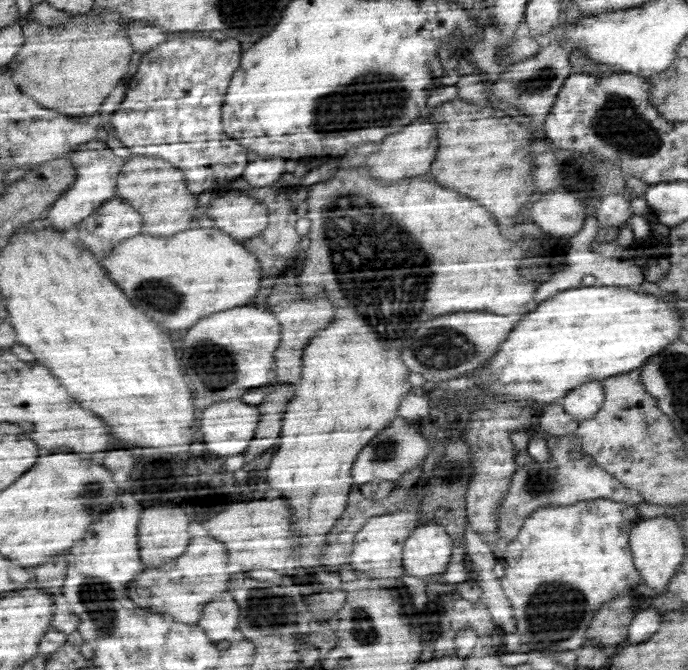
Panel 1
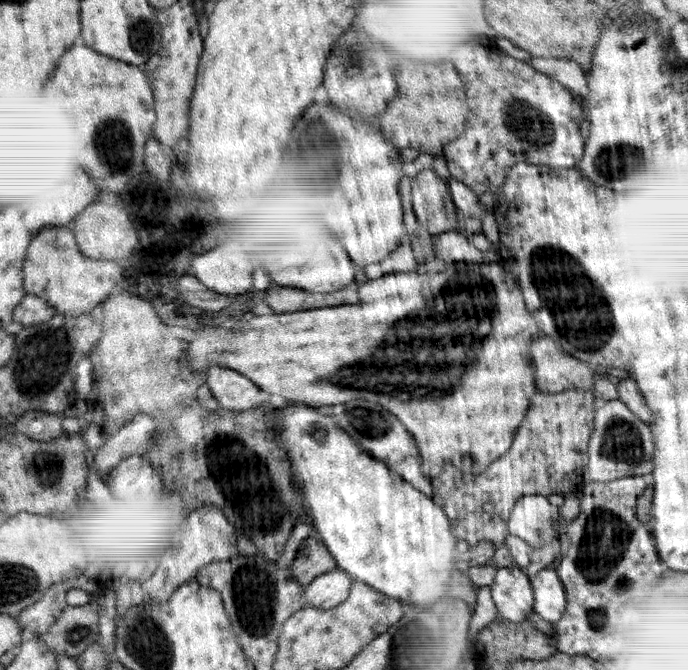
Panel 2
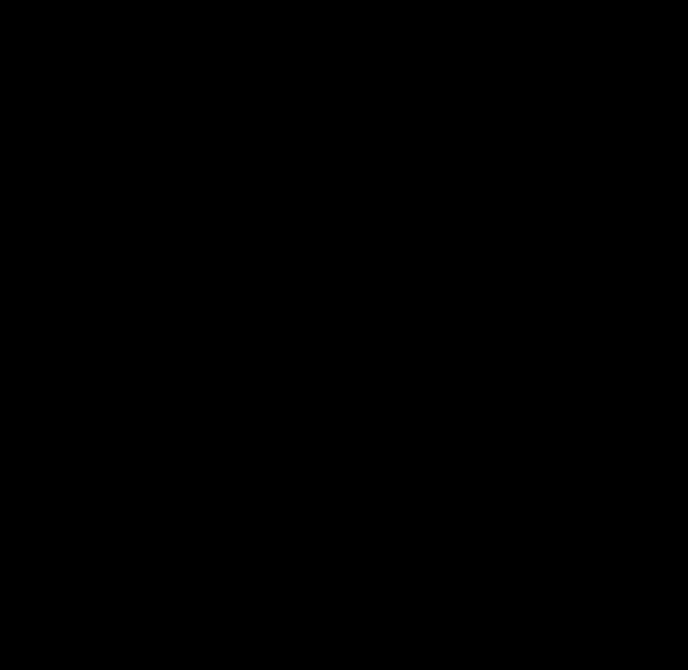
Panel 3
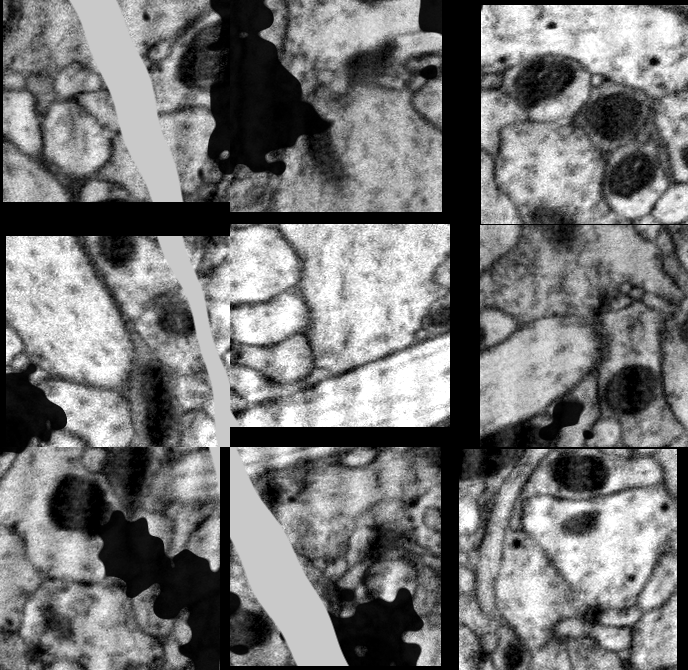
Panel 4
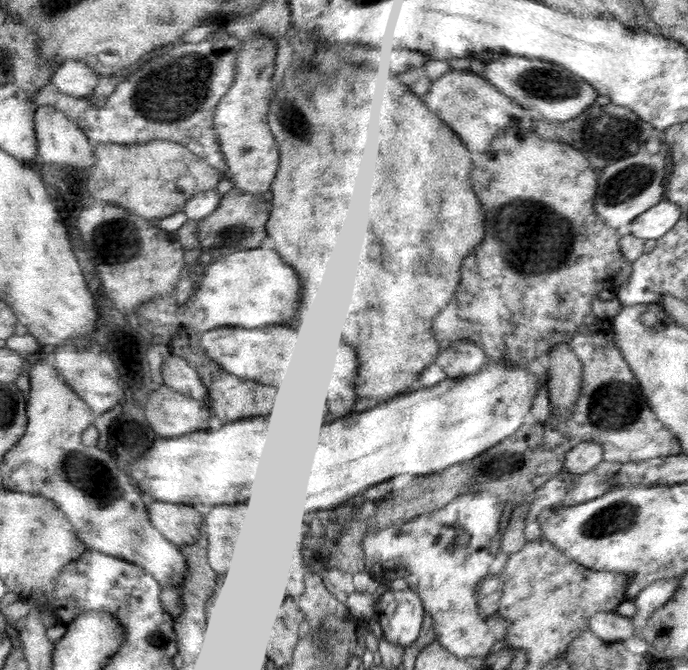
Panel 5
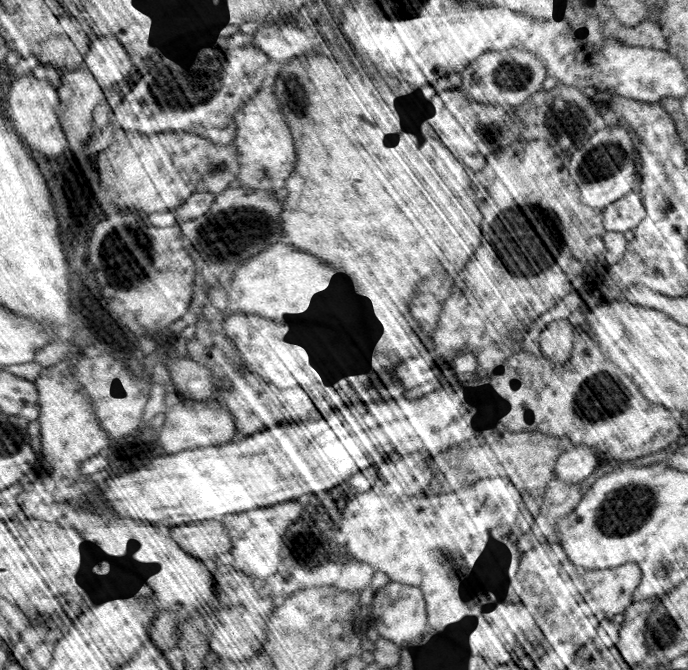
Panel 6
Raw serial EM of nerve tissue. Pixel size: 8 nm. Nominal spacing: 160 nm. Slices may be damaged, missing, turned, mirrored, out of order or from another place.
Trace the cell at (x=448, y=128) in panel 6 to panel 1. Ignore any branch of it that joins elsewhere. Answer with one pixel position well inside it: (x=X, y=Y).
(x=410, y=154)

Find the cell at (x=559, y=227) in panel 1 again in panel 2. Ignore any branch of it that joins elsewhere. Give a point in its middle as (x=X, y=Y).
(x=533, y=519)

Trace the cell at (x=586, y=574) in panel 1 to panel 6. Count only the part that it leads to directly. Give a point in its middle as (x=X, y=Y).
(x=671, y=522)

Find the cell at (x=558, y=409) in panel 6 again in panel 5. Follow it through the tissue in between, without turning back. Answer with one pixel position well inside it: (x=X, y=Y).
(x=611, y=410)

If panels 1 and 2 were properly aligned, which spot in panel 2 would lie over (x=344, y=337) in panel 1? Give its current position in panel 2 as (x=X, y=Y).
(x=351, y=339)

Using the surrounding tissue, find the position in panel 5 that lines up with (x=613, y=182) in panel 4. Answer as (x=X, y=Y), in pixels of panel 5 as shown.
(x=600, y=196)

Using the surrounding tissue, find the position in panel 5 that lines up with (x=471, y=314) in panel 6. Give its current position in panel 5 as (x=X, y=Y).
(x=465, y=315)

